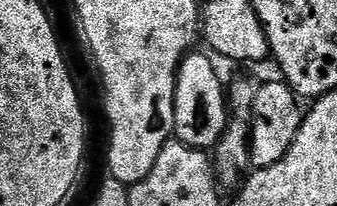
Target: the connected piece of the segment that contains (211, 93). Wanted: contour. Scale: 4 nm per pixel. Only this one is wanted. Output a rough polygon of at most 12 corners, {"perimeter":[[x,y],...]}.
{"perimeter":[[209,53],[178,64],[173,137],[210,152],[228,90]]}

